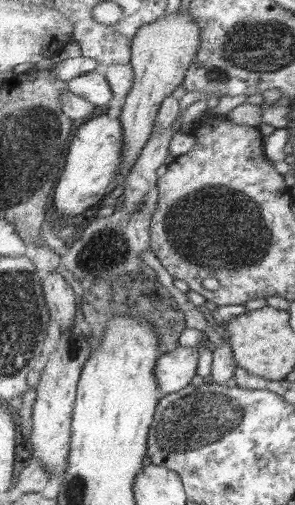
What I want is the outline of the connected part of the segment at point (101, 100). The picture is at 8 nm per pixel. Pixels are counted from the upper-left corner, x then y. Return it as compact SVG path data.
M93 70L91 73L72 79L67 84L73 93L87 98L87 101L101 109L111 105L114 99L111 84L107 81L103 70Z

